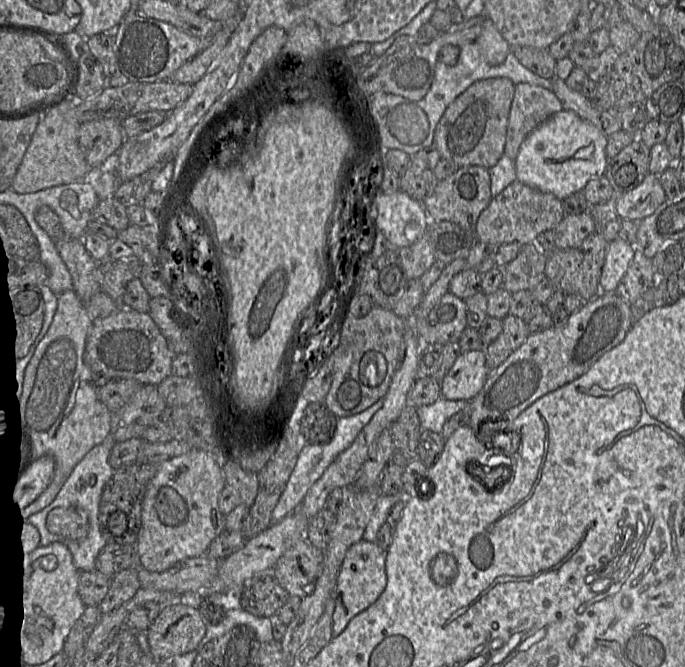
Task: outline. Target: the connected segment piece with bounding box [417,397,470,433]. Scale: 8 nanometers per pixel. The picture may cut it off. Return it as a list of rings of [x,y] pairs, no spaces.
[[[440,397],[434,404],[417,407],[422,430],[441,433],[444,424],[454,414],[463,410],[470,401],[450,401]]]

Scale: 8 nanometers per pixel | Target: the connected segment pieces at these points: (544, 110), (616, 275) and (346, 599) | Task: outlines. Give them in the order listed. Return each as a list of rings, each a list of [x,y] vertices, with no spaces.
[[[529,83],[516,84],[508,118],[504,155],[515,160],[526,137],[562,110],[562,103],[552,90]]]
[[[622,240],[609,243],[600,277],[600,293],[617,289],[635,255],[635,246]]]
[[[360,540],[352,545],[346,552],[344,561],[339,571],[336,587],[333,592],[335,608],[332,615],[332,635],[340,635],[348,623],[359,613],[370,607],[383,593],[386,588],[387,578],[385,570],[386,550],[382,550],[375,542]]]

